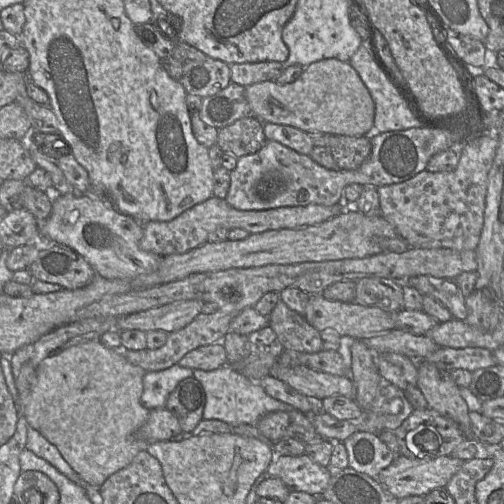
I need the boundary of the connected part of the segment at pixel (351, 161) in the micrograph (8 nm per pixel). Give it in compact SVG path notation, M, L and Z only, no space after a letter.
M331 135L328 148L339 169L354 170L369 158L372 145L367 136Z

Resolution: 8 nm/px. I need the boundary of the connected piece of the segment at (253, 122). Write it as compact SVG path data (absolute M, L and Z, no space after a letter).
M249 115L219 129L217 144L223 152L240 158L258 152L266 141L264 123Z

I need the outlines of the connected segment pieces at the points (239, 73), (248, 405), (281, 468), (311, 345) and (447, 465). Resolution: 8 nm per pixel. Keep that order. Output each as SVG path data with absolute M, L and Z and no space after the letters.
M262 61L229 64L231 82L244 87L252 84L274 80L284 71L283 62Z
M229 365L212 371L192 370L195 379L201 383L205 391L205 406L202 414L204 420L217 419L230 426L238 424L255 426L259 419L267 413L294 409L291 405L270 397L259 382L249 380Z
M306 454L275 456L267 468L269 477L281 479L290 491L306 492L320 497L332 477L330 467L313 462Z
M279 299L268 316L268 322L276 334L276 344L284 349L301 353L316 353L322 350L320 332L282 300Z
M398 455L376 479L399 501L409 496L425 497L435 489L445 488L463 463L453 456L415 460Z

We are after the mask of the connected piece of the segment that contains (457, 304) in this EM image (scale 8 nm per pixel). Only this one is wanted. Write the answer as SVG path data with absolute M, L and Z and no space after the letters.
M431 275L411 276L404 280L421 292L439 299L451 312L453 318L465 320L467 317L466 298L455 278L438 278Z

